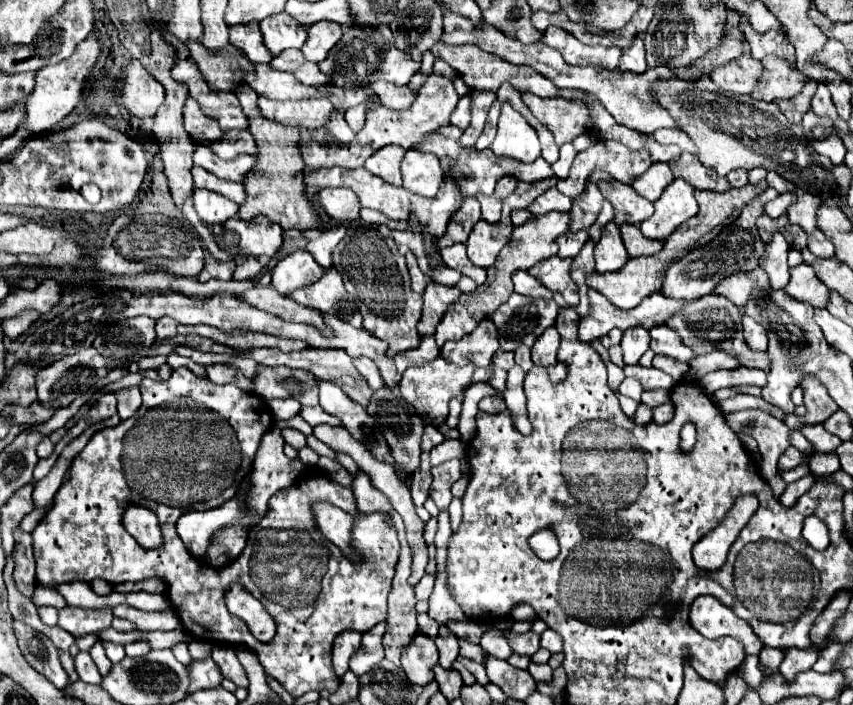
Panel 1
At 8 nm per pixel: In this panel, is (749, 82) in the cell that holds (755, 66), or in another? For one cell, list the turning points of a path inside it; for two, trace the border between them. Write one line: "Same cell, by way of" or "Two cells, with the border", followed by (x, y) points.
Same cell, by way of (748, 74)

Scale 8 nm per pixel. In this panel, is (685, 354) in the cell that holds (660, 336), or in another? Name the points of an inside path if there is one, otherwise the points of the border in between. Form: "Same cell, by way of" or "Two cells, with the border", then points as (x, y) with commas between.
Same cell, by way of (674, 345)

